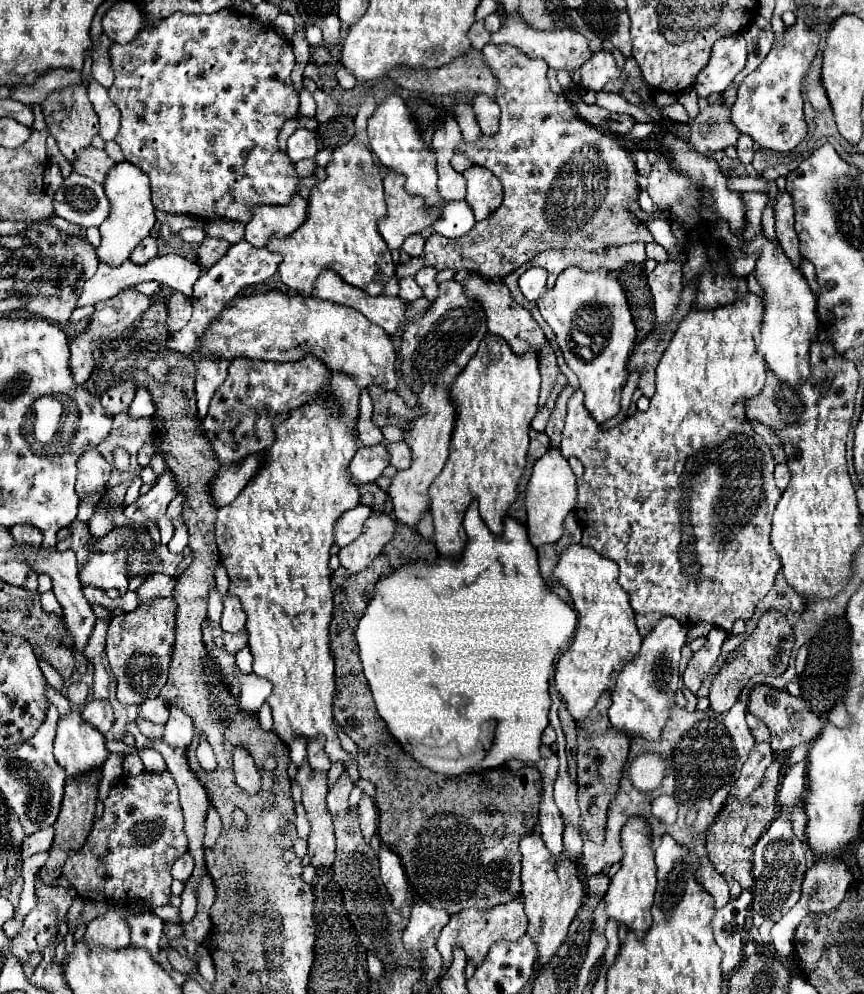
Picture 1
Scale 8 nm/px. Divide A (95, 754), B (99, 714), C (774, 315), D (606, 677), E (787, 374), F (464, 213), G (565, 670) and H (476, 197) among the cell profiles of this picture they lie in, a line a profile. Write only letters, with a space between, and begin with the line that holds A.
A
B
C E
D G
F
H

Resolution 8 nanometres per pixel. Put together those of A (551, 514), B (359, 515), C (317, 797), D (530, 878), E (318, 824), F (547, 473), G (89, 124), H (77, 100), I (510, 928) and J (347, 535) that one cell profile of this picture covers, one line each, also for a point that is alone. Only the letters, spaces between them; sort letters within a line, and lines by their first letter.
A F
B J
C E
D
G H
I

